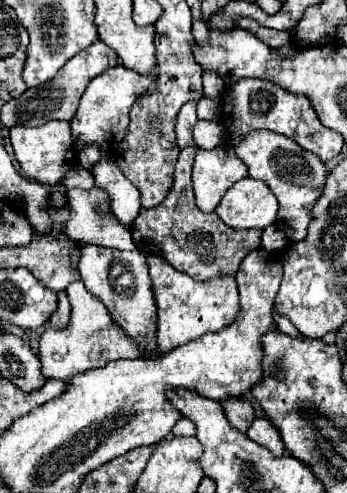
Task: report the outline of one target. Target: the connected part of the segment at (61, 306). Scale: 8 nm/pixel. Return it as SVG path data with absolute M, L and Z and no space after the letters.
M66 291L58 293L58 309L50 317L50 323L54 327L66 327L66 319L70 319L70 301L66 299Z

